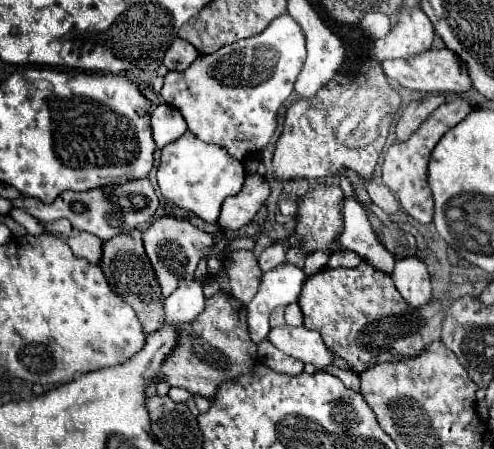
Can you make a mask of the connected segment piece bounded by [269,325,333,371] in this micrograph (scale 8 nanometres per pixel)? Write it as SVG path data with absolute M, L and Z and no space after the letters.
M291 325L273 327L269 331L269 343L273 343L279 351L295 359L301 359L303 363L313 363L317 371L333 361L333 353L327 351L327 347L321 343L317 331L309 331L305 327Z

